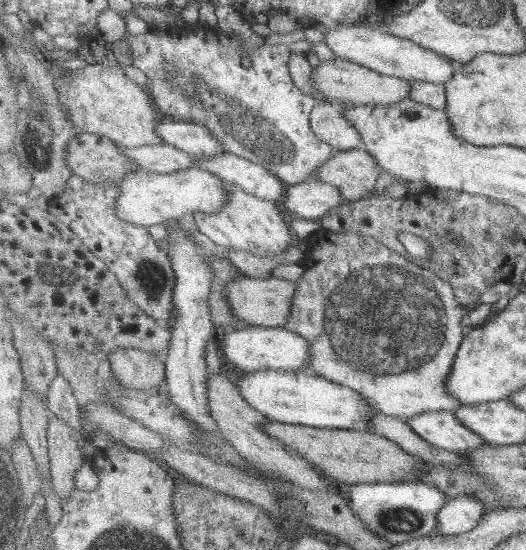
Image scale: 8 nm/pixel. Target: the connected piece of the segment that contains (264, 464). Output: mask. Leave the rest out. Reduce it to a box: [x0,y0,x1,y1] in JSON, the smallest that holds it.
[207,369,344,494]

